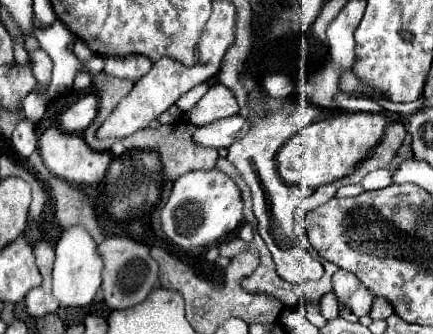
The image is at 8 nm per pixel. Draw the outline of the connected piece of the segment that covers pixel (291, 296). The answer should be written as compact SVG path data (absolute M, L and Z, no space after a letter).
M255 231L255 239L249 245L221 245L219 255L221 257L233 257L245 249L257 249L261 255L261 265L255 269L255 273L251 273L249 277L245 277L241 281L241 287L247 293L271 295L271 297L283 301L283 307L297 307L297 285L291 285L277 275L275 263L269 255L269 249L257 231Z

